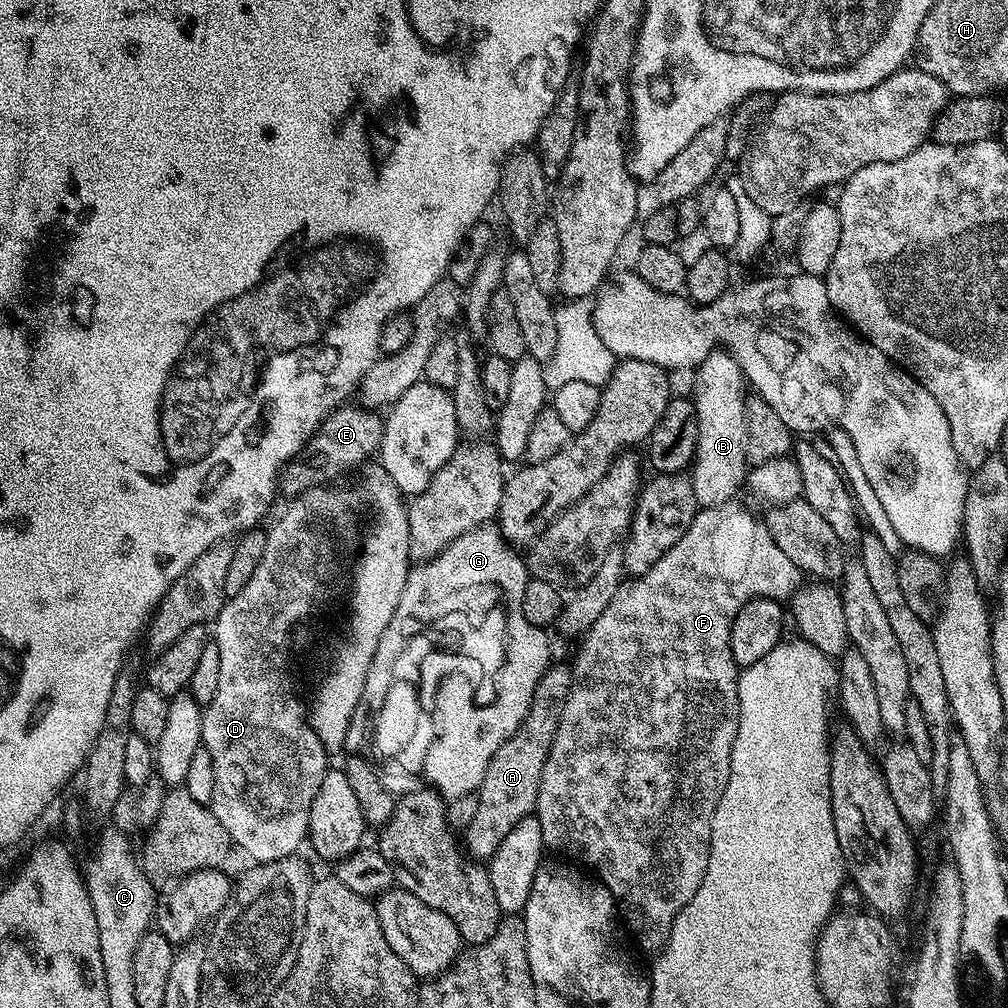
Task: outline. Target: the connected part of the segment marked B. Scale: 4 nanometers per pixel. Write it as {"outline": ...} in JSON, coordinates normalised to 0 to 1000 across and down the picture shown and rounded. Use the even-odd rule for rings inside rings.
{"outline":[[[711,347],[706,349],[689,366],[690,390],[685,396],[690,402],[692,419],[692,438],[690,455],[687,458],[685,475],[688,482],[688,494],[691,501],[707,504],[721,500],[733,484],[737,485],[744,461],[740,454],[740,378],[738,369],[730,356],[723,349]]]}

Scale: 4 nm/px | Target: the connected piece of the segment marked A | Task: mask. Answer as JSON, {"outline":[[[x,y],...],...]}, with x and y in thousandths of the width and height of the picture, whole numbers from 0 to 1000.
{"outline":[[[545,658],[530,685],[526,704],[516,715],[514,724],[486,752],[482,768],[474,783],[474,804],[470,815],[459,822],[458,837],[465,850],[480,855],[494,843],[498,831],[523,810],[529,809],[534,792],[534,776],[538,776],[538,760],[548,743],[550,728],[562,700],[562,692],[567,684],[567,664],[562,658]]]}

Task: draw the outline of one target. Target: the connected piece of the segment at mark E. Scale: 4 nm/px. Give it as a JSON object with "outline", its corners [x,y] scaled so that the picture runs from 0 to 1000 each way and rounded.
{"outline":[[[345,404],[332,405],[317,420],[311,433],[302,439],[302,445],[282,461],[276,477],[276,488],[279,493],[299,492],[309,484],[328,481],[333,478],[329,476],[343,471],[348,464],[355,463],[357,459],[360,461],[366,454],[374,451],[381,430],[381,413],[368,405]]]}

